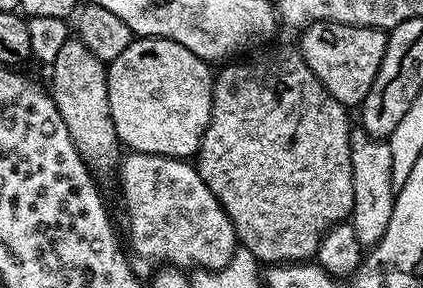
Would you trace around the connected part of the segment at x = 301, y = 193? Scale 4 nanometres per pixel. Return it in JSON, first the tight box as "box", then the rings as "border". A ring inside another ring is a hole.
{"box":[195,50,353,265],"border":[[[300,50],[295,53],[281,53],[275,59],[275,65],[263,67],[256,57],[250,58],[249,63],[233,61],[222,66],[215,75],[213,85],[213,112],[209,118],[209,124],[205,130],[205,136],[201,138],[200,148],[195,156],[195,166],[202,175],[207,188],[219,201],[237,231],[240,246],[249,251],[262,264],[272,265],[274,263],[303,263],[312,260],[317,254],[323,237],[335,224],[346,222],[353,213],[353,190],[351,189],[351,149],[349,148],[349,124],[350,112],[341,106],[331,93],[311,73],[307,61],[301,56]]]}

